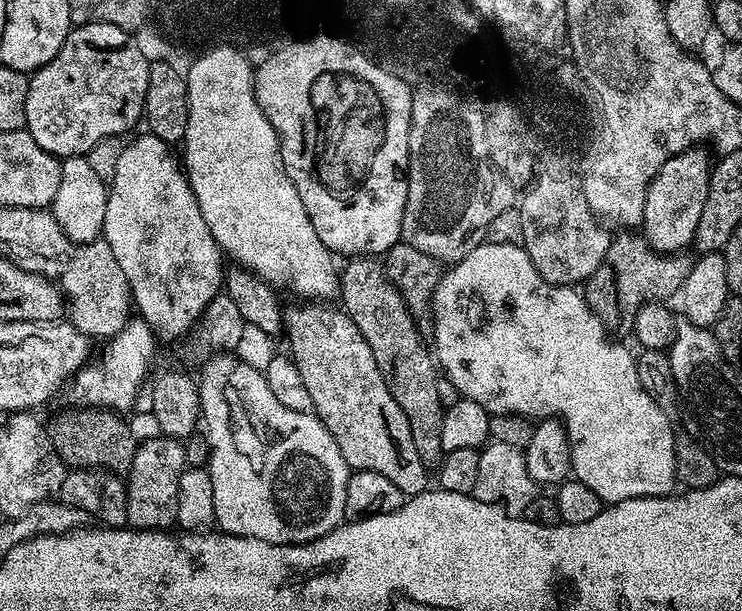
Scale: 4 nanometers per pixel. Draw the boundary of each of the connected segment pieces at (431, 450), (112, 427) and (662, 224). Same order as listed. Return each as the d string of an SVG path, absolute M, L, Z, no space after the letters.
M352 258L339 273L338 300L342 311L362 330L362 338L378 362L378 370L394 394L394 402L402 406L402 414L410 422L410 434L414 434L414 447L425 466L439 465L445 450L442 446L442 418L444 407L438 402L438 364L429 345L420 337L414 326L414 318L402 298L402 294L384 273L383 263L376 258Z
M77 407L76 412L64 412L56 421L50 424L50 435L58 454L64 459L69 469L77 468L105 468L108 472L126 474L133 464L138 441L133 438L127 421L123 415L103 408Z
M693 146L670 157L648 183L642 235L658 253L683 253L684 247L696 238L698 222L702 218L702 206L706 206L708 177L710 175L709 149Z

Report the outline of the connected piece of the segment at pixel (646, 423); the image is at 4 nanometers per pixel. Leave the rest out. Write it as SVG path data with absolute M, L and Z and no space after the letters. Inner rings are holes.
M485 242L479 244L474 250L470 250L470 254L466 254L466 258L451 265L441 275L438 286L434 290L434 298L432 299L434 356L443 375L447 376L450 382L454 382L454 386L458 386L461 397L465 400L478 402L478 406L485 408L491 415L514 414L529 418L559 418L564 425L564 433L568 436L568 445L572 455L571 475L586 486L590 486L590 490L594 490L594 494L598 494L598 498L605 505L617 504L623 500L642 498L643 496L667 496L673 491L672 484L677 483L676 432L674 427L672 428L671 422L668 421L669 413L665 409L659 408L654 402L654 398L642 386L636 373L637 357L635 355L632 357L631 350L623 348L620 344L607 344L604 340L596 340L593 344L585 346L581 356L574 357L569 364L564 364L560 368L560 320L592 320L593 316L590 306L575 287L546 282L546 278L542 278L542 274L538 274L530 254L523 246ZM560 372L562 375L568 376L568 380L560 380Z

